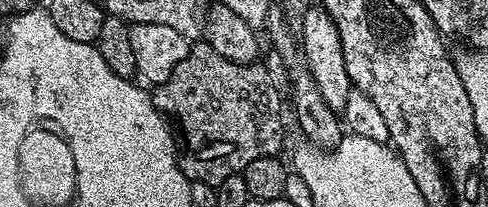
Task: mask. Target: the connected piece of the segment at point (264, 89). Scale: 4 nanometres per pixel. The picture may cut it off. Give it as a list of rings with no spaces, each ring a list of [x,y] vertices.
[[[199,40],[188,49],[185,60],[177,64],[169,80],[154,87],[155,107],[166,120],[175,140],[179,167],[187,181],[217,187],[221,180],[242,174],[243,169],[261,156],[276,157],[283,146],[283,118],[279,115],[279,94],[271,74],[260,64],[241,64],[225,60],[206,41]]]

